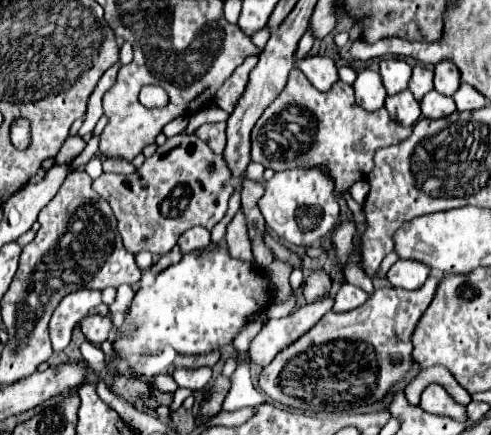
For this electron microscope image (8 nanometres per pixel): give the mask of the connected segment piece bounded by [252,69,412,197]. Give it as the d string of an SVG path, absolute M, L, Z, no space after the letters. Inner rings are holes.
M294 69L284 91L264 109L252 129L252 161L258 163L258 155L264 155L266 167L272 167L274 171L320 167L334 181L334 195L340 197L356 181L368 177L376 149L396 145L408 139L410 133L412 127L398 125L390 119L386 109L366 113L358 107L352 85L336 81L330 91L322 93L300 69Z

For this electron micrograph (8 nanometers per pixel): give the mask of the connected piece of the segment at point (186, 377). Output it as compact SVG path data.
M198 367L198 369L176 369L174 371L174 381L178 387L188 387L192 391L202 391L208 387L212 379L212 369L210 367Z

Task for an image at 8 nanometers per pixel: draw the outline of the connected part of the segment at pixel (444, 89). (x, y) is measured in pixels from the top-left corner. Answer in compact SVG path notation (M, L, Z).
M442 61L434 67L434 89L442 95L454 95L460 87L460 73L454 63Z

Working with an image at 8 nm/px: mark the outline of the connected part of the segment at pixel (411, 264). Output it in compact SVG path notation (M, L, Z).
M396 261L388 271L388 281L392 287L414 291L424 285L428 275L430 269L426 269L426 265L418 265L416 261Z

